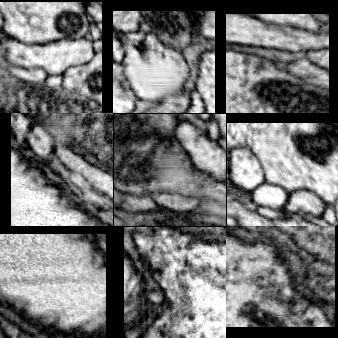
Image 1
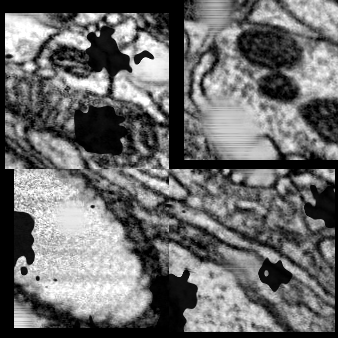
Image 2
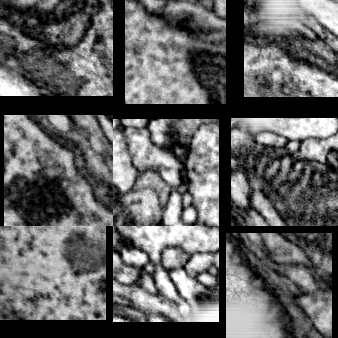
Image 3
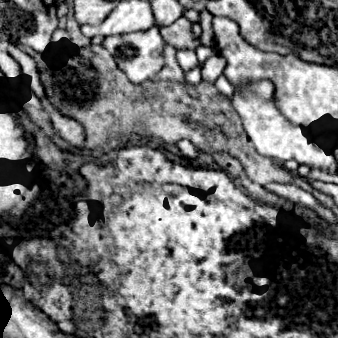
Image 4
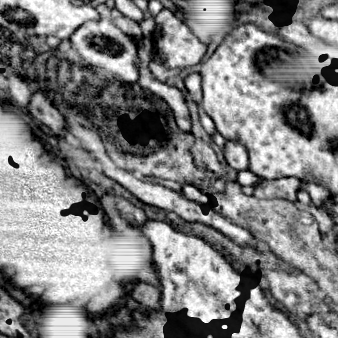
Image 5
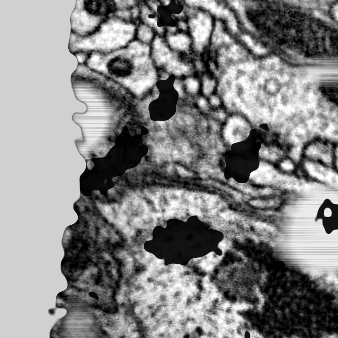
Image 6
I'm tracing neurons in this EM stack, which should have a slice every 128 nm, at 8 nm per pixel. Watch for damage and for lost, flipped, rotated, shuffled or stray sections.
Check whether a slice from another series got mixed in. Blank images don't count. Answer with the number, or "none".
none

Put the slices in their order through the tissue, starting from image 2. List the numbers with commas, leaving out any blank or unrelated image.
2, 5, 1, 3, 6, 4

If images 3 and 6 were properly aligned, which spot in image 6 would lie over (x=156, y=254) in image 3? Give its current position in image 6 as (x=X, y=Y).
(x=302, y=158)

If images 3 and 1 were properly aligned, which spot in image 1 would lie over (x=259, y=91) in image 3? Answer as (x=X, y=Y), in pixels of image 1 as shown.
(x=163, y=258)

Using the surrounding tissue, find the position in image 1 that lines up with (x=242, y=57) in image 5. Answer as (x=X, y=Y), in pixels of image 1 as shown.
(x=232, y=87)

